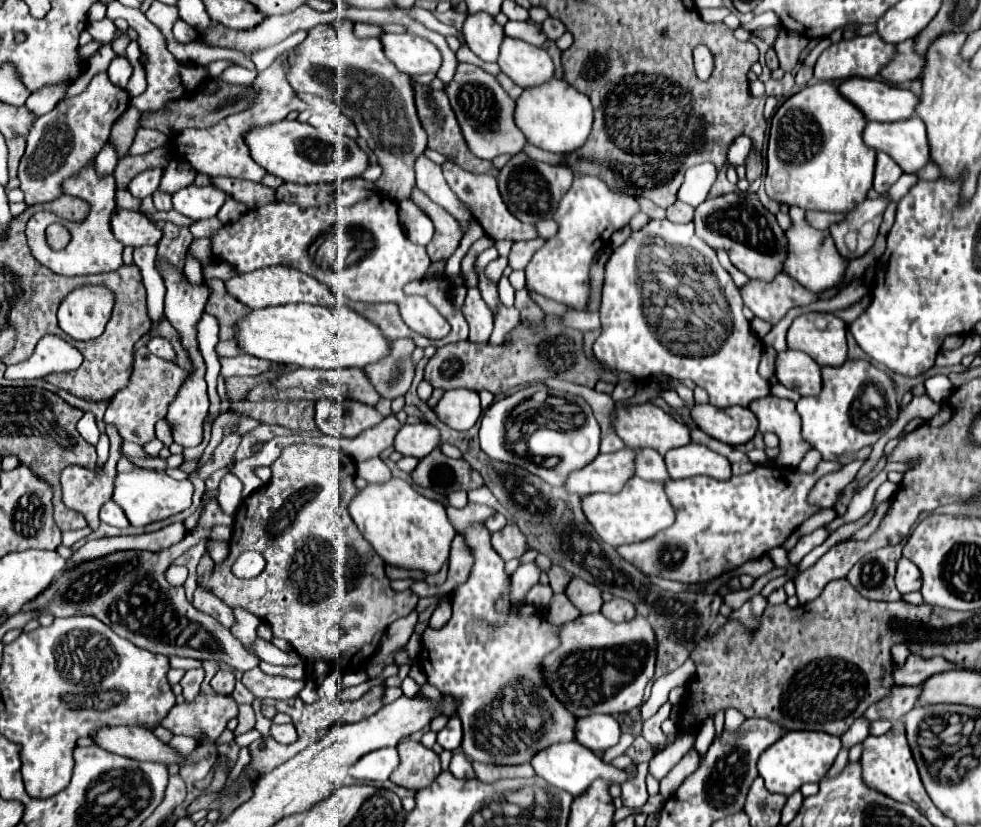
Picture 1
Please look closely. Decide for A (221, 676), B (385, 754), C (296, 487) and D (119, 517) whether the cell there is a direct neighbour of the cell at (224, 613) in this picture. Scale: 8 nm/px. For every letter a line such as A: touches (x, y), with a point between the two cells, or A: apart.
A: apart
B: apart
C: touches (216, 596)
D: apart

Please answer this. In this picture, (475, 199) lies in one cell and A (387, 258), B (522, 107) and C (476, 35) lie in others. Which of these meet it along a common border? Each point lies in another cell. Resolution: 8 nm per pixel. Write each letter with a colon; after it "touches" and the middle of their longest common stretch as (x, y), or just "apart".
A: apart
B: apart
C: apart

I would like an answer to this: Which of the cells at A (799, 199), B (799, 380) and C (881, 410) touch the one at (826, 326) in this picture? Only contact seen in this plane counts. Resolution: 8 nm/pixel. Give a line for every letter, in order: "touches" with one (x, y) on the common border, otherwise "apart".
A: apart
B: touches (806, 354)
C: touches (834, 366)

